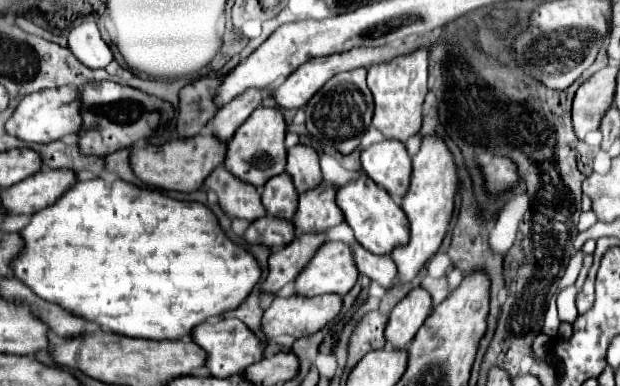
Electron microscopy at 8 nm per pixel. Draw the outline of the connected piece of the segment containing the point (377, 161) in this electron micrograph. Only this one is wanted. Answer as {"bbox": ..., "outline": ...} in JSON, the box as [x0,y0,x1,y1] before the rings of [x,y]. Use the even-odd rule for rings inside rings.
{"bbox":[361,141,411,197],"outline":[[[381,141],[363,149],[361,165],[389,195],[405,197],[411,183],[411,157],[401,141]]]}

